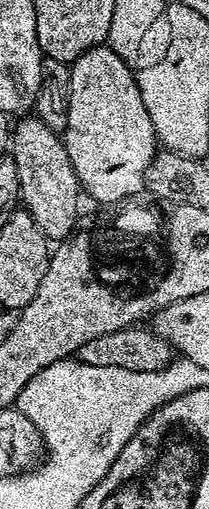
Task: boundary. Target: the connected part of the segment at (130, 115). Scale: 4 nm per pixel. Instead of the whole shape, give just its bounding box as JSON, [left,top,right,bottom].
[62,45,158,205]

